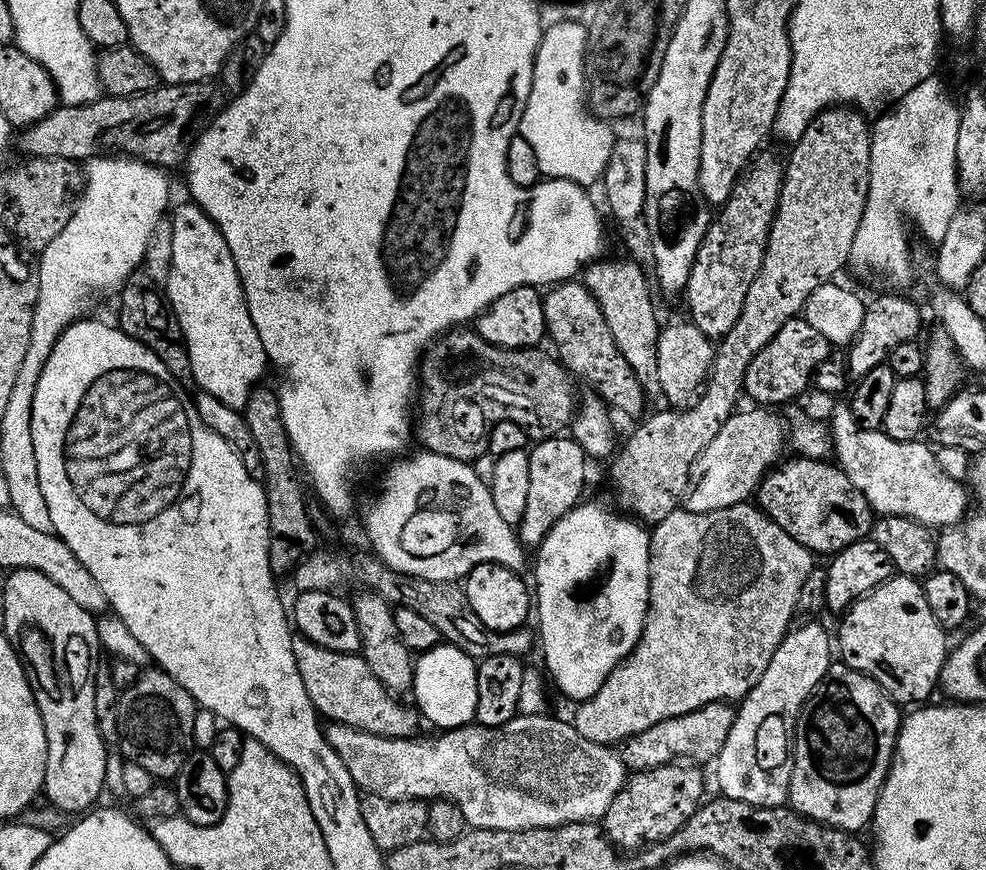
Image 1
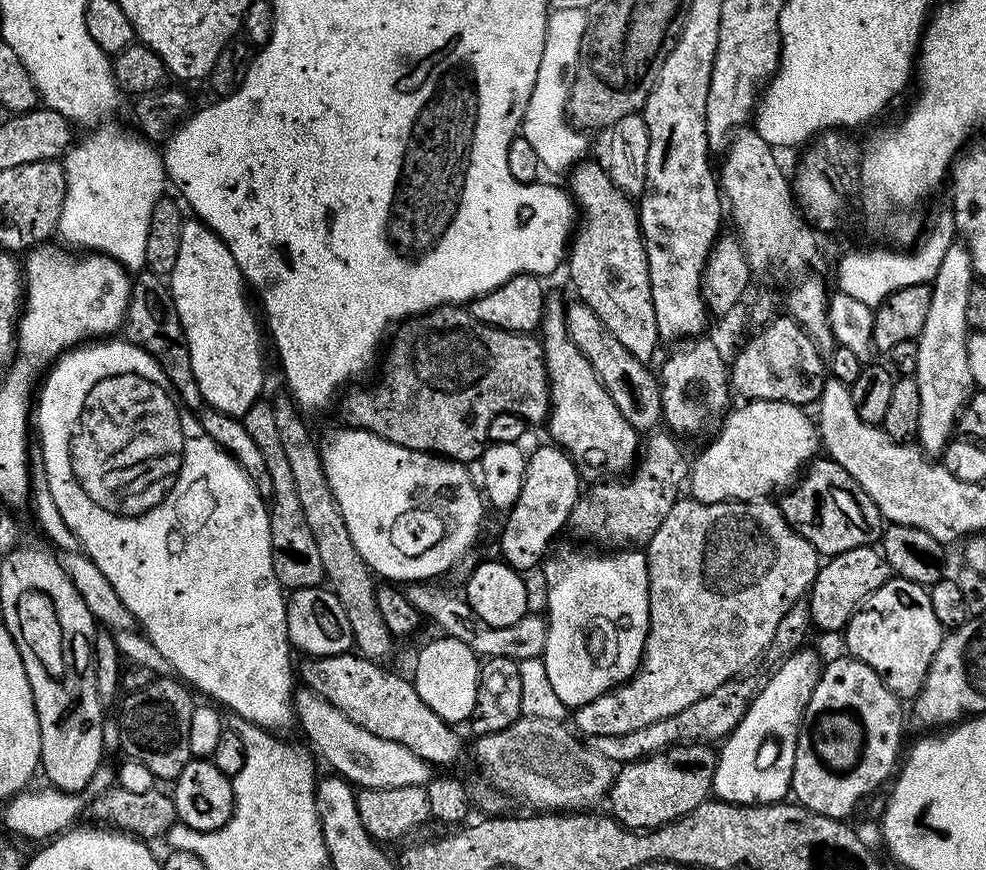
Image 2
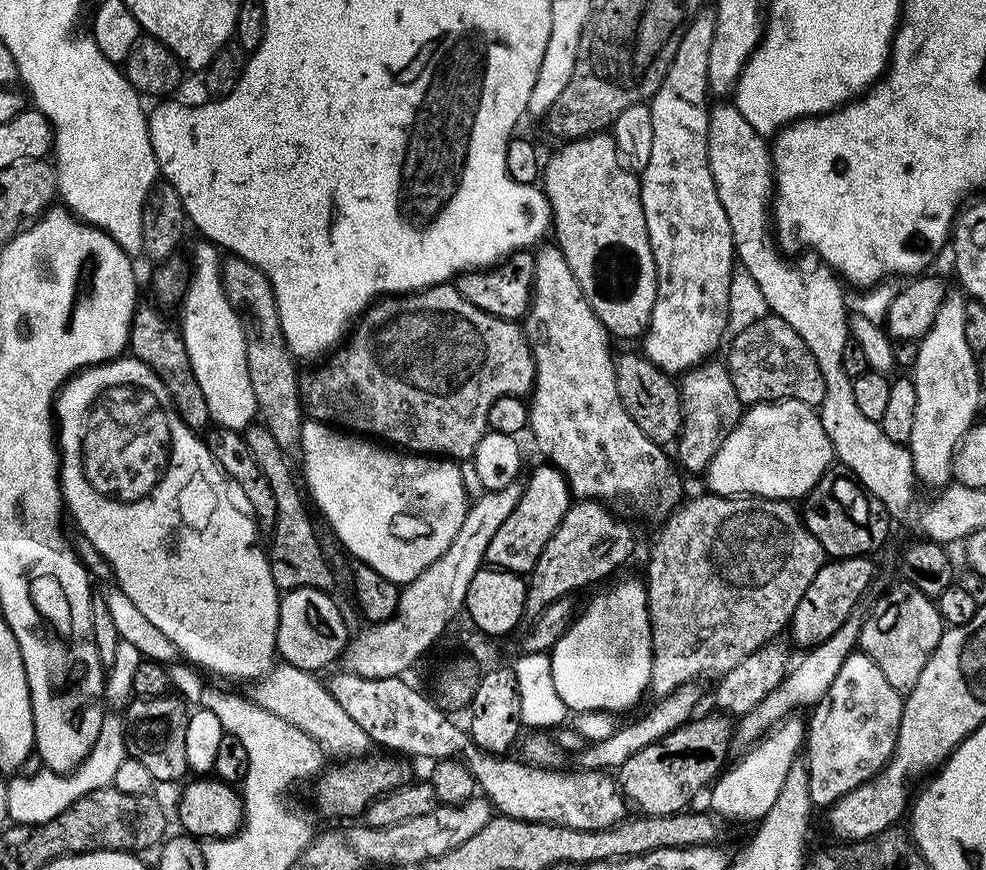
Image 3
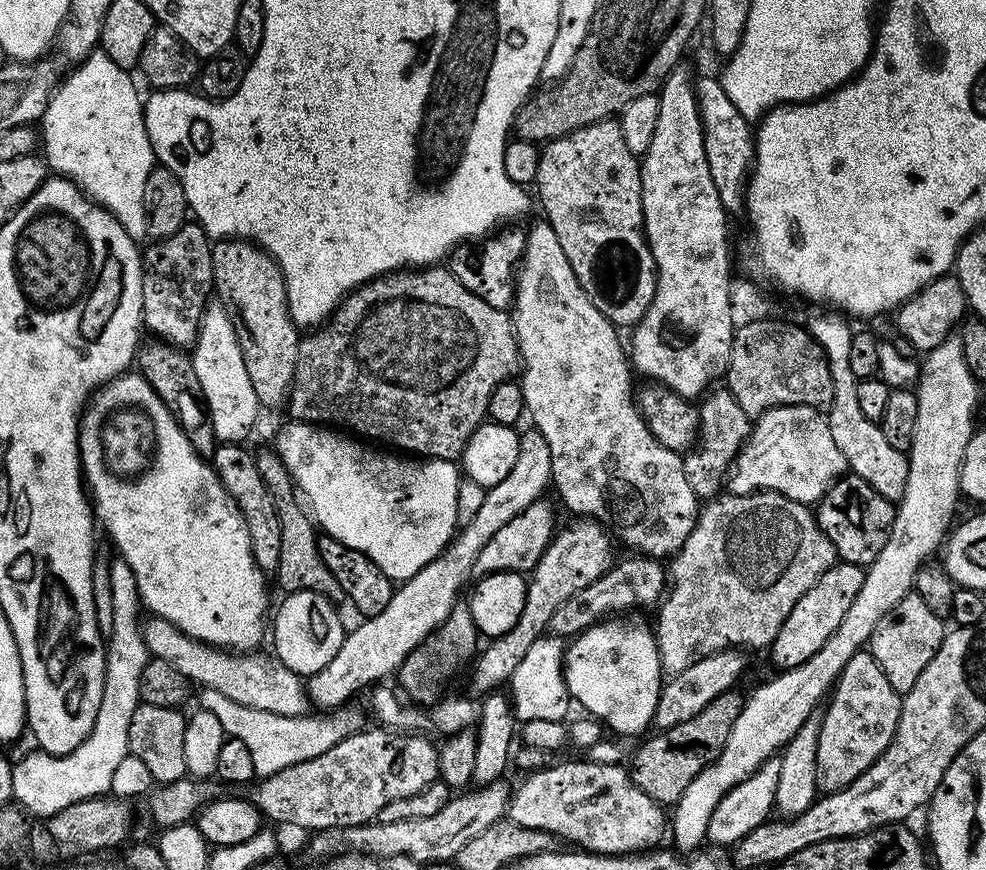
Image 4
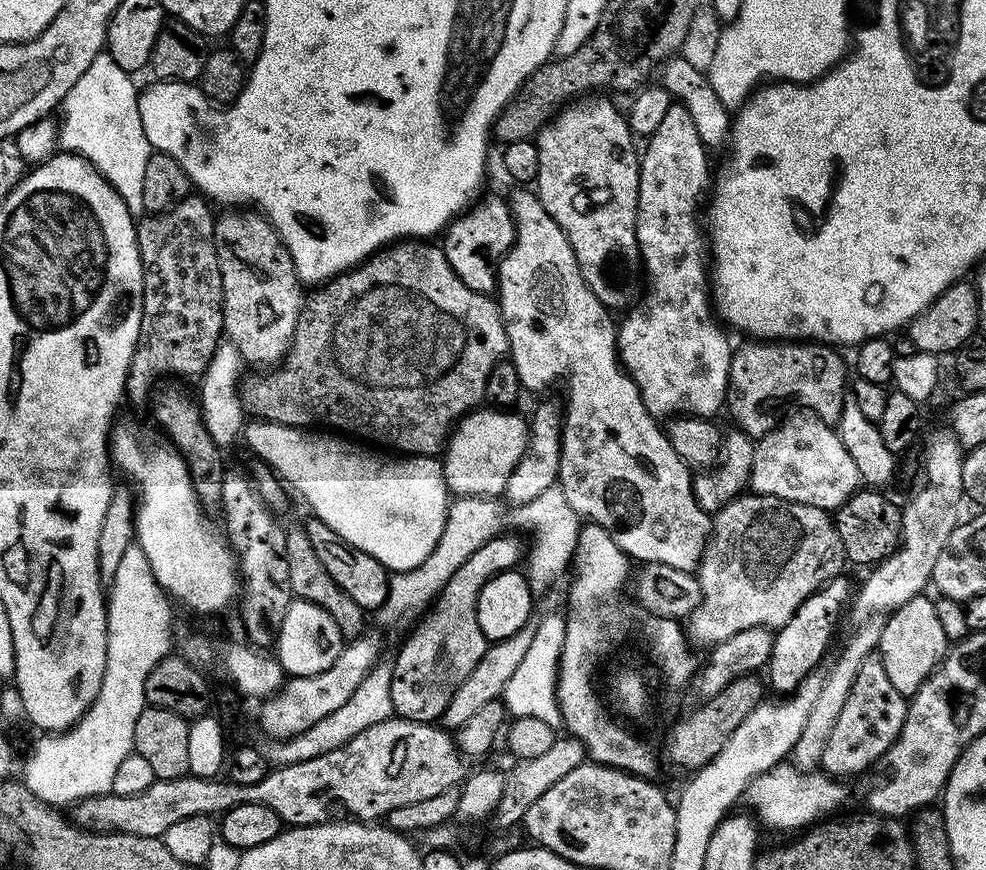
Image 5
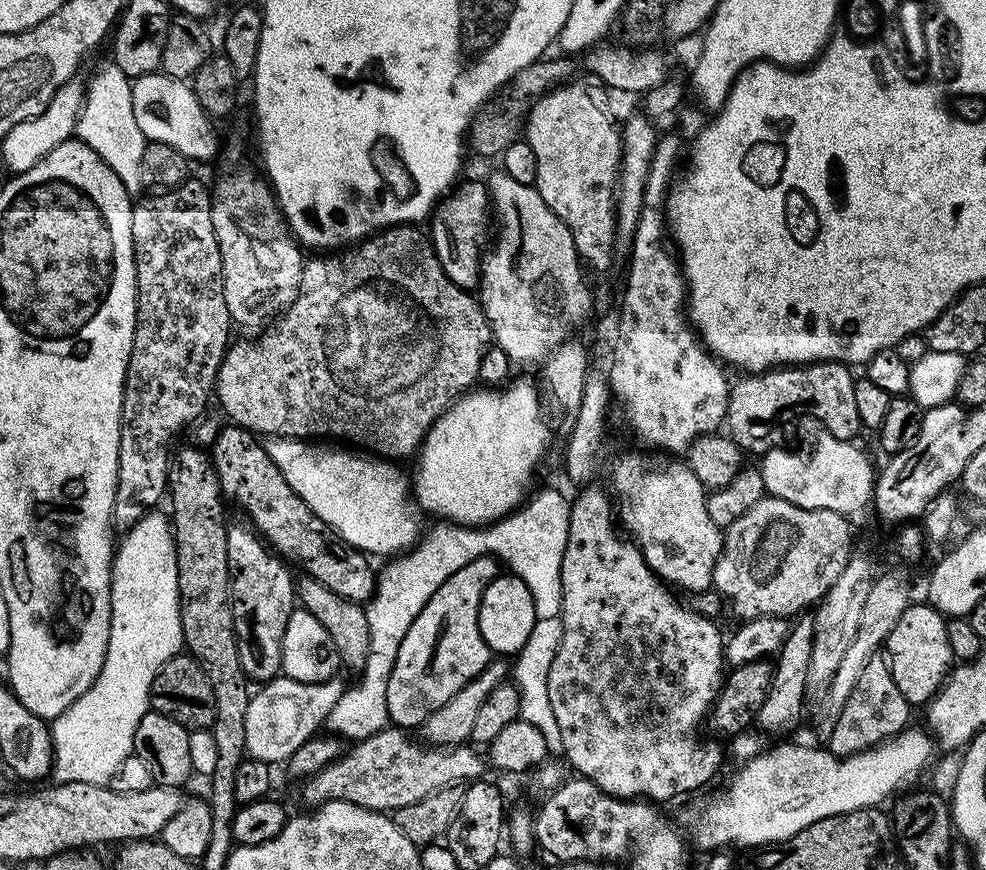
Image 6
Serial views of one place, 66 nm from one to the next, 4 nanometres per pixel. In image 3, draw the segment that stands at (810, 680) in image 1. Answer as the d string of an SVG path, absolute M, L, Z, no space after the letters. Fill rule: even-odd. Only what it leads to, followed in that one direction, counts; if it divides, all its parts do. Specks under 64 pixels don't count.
M785 718L770 728L747 749L740 761L729 763L711 785L712 808L721 821L752 820L759 822L774 806L782 791L782 782L790 774L790 766L797 763L802 745L806 739L806 724L803 719ZM724 819L724 820L723 820Z

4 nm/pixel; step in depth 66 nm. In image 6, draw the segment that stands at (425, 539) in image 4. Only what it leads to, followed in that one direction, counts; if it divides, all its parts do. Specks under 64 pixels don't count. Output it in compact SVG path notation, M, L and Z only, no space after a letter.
M274 436L267 441L266 447L270 458L274 458L274 464L278 466L278 470L282 470L282 474L286 478L286 482L290 482L290 486L295 492L300 495L302 502L306 502L310 506L310 510L314 510L314 514L318 518L322 518L322 522L328 525L332 529L333 533L345 545L351 546L353 549L359 550L365 554L373 554L377 552L378 555L384 556L383 558L391 557L393 554L403 553L405 550L411 549L413 545L417 543L420 532L420 520L415 516L415 512L418 512L417 505L414 503L413 497L410 495L410 480L403 476L398 469L395 468L395 463L389 462L384 458L375 458L371 460L368 456L355 456L352 452L347 452L347 447L344 446L332 446L336 448L327 448L327 443L324 442L309 442L306 440L291 440L285 436Z

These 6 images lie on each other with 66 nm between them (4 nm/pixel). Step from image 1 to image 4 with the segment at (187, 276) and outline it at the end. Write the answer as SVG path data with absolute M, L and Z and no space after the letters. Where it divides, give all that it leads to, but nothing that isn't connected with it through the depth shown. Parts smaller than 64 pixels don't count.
M215 307L207 309L190 355L217 441L238 444L247 441L252 432L251 424L262 412L262 405L258 394L254 394L254 386L250 386L250 374L246 374L246 362L242 358L242 346L238 346L236 327L223 307Z

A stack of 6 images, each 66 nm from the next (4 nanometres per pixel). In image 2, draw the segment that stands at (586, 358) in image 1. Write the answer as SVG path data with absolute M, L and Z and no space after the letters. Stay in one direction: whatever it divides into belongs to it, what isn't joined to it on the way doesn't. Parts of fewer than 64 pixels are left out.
M582 302L575 303L569 303L566 308L569 337L594 366L602 386L606 386L610 398L614 398L614 406L618 406L618 410L622 410L622 418L626 418L626 422L630 422L630 426L641 433L648 434L659 429L664 406L657 373L653 369L651 372L645 361L634 358L634 354L630 354L630 350L626 350L626 346L622 346L622 342L618 342L618 338L614 338L606 326L602 326L594 310Z

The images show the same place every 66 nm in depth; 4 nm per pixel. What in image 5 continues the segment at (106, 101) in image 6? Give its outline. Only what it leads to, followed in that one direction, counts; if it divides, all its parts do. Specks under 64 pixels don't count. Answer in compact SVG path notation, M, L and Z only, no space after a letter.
M105 55L90 62L90 70L74 82L62 105L64 121L58 124L58 144L63 151L89 160L112 184L115 192L126 202L129 212L145 211L142 200L142 178L153 147L142 130L138 114L138 87L133 77L114 58Z

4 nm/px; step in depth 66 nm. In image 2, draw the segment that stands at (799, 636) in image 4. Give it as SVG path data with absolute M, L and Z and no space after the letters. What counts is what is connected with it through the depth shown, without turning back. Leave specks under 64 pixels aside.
M866 545L858 546L854 550L846 550L837 556L829 556L821 563L816 571L812 587L806 594L812 624L820 627L824 632L836 632L847 628L850 618L857 612L872 595L893 575L884 553L879 547Z

